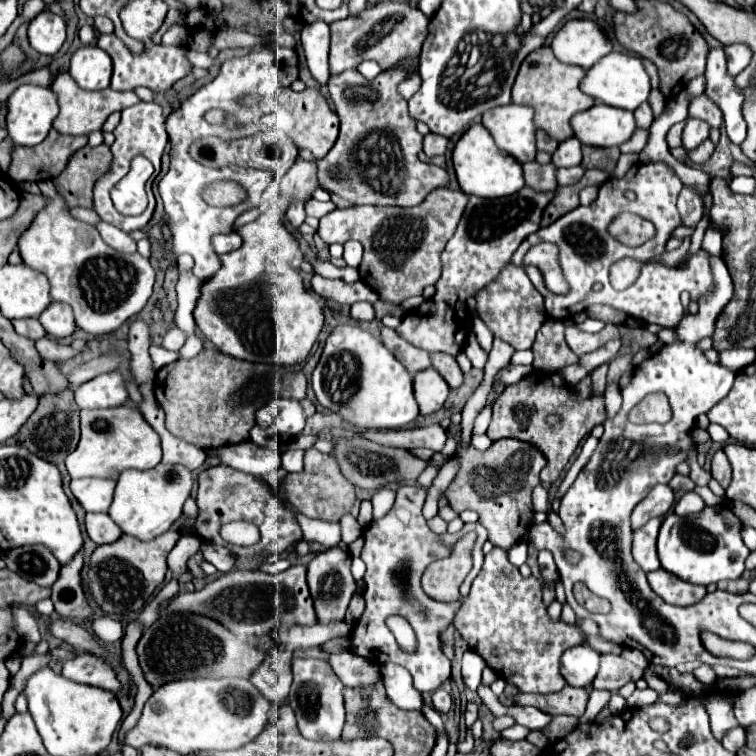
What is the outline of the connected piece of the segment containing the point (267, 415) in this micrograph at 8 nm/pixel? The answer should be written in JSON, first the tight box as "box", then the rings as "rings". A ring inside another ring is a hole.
{"box":[250,398,304,444],"rings":[[[274,398],[256,412],[256,426],[250,432],[250,438],[256,444],[266,444],[266,438],[280,436],[292,438],[304,430],[304,410],[298,400]]]}

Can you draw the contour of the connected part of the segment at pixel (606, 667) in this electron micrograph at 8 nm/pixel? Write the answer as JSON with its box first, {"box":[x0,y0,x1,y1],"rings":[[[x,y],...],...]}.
{"box":[596,654,642,692],"rings":[[[602,654],[600,656],[600,670],[596,676],[596,690],[610,690],[616,692],[626,682],[636,682],[642,678],[642,670],[632,662],[624,660],[616,654]]]}

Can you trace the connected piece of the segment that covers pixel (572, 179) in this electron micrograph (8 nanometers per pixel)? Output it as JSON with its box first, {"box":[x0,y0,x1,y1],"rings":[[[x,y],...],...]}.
{"box":[556,166,584,186],"rings":[[[576,166],[576,168],[558,168],[556,170],[556,180],[558,180],[558,186],[570,186],[570,184],[576,184],[584,174],[584,168],[582,166]]]}

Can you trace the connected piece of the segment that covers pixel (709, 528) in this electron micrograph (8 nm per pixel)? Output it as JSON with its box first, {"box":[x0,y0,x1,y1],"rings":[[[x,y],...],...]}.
{"box":[658,504,750,586],"rings":[[[728,504],[704,506],[704,510],[698,514],[688,516],[676,516],[670,512],[660,526],[658,558],[664,570],[672,572],[684,582],[708,586],[720,580],[736,580],[742,576],[744,560],[750,554],[740,532],[742,522]]]}

